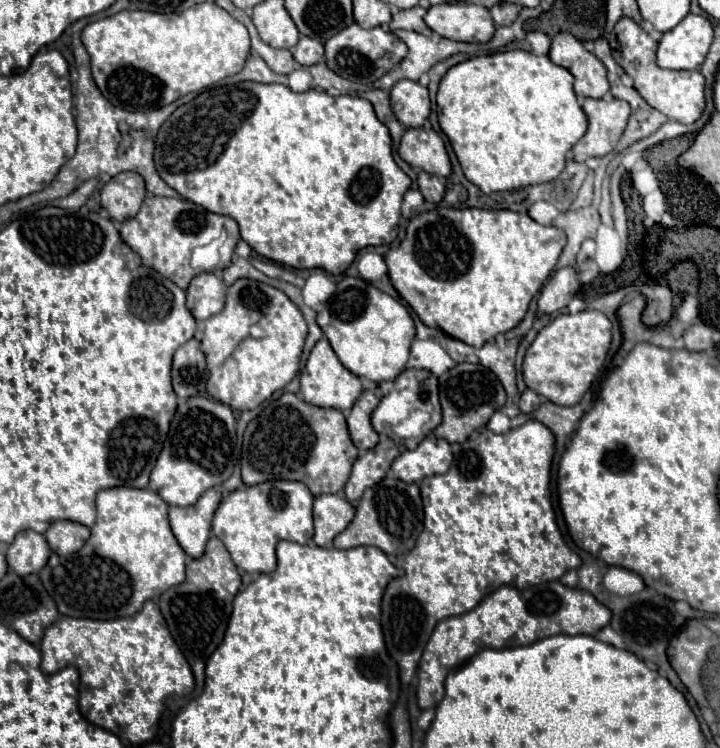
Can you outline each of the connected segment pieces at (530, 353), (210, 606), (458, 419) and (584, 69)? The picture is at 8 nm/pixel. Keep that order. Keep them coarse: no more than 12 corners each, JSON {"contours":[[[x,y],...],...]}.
{"contours":[[[597,310],[559,314],[523,358],[527,388],[577,404],[611,344]],[[221,540],[157,602],[203,688],[241,576]],[[485,366],[439,376],[443,422],[433,434],[465,442],[505,404]],[[573,34],[551,40],[549,58],[575,76],[579,98],[609,90],[607,70]]]}

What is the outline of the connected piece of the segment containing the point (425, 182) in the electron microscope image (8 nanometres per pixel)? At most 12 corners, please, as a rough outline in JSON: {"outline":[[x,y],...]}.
{"outline":[[427,172],[417,174],[417,186],[427,202],[437,204],[445,182]]}

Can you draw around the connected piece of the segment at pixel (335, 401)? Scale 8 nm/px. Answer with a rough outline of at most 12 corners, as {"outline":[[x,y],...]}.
{"outline":[[321,338],[301,372],[307,404],[349,410],[363,386]]}

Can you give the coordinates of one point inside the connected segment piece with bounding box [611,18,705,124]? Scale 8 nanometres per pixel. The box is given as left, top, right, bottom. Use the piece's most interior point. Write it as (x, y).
(678, 94)

